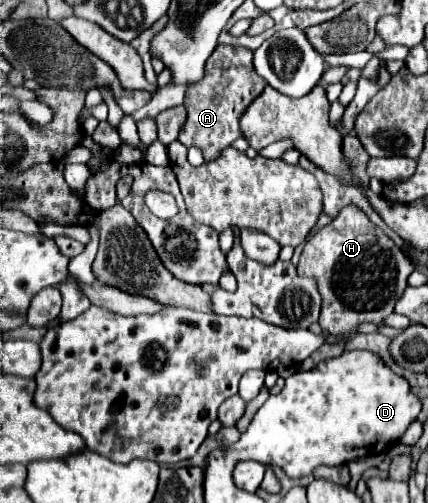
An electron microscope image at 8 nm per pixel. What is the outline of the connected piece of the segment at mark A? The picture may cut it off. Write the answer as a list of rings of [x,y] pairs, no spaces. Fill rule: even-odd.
[[[218,47],[206,61],[206,75],[202,83],[190,85],[186,93],[186,121],[180,131],[184,145],[198,145],[204,151],[204,161],[216,157],[224,145],[242,137],[240,117],[248,105],[262,95],[268,83],[256,73],[252,65],[252,51],[246,47]]]

